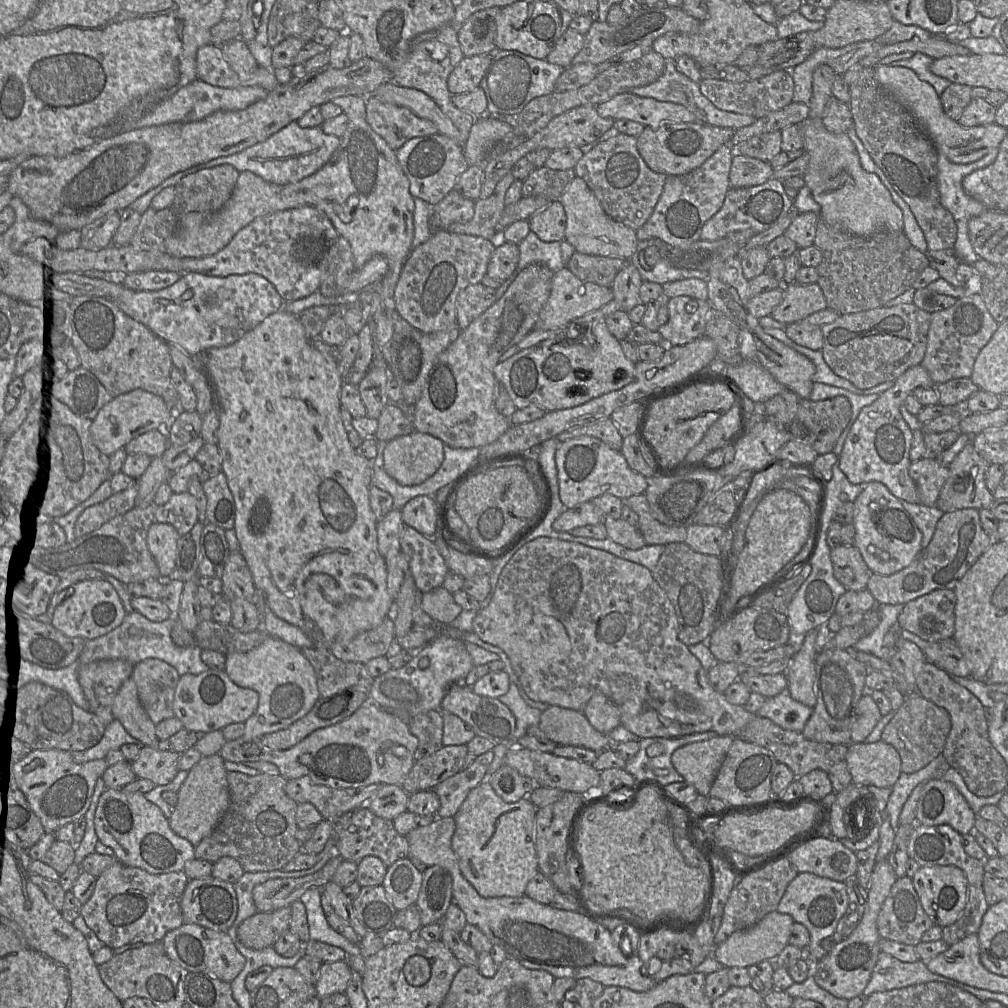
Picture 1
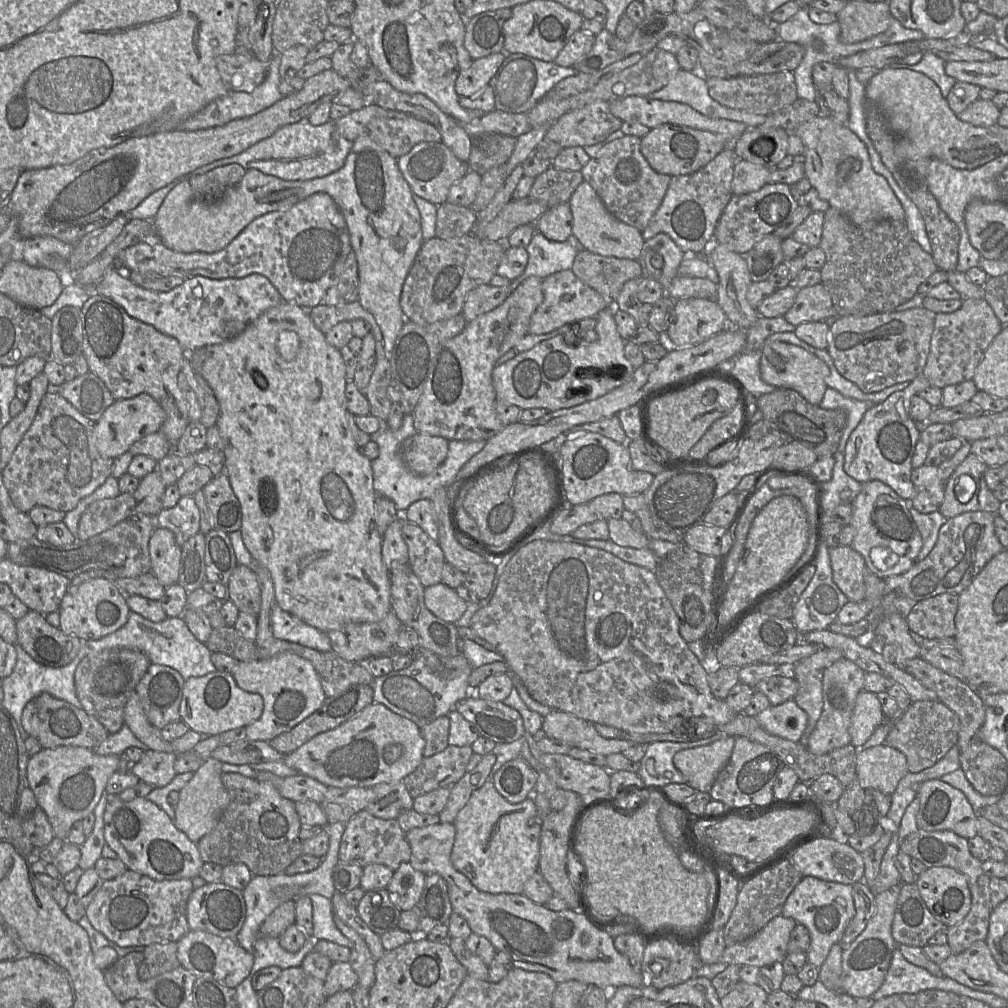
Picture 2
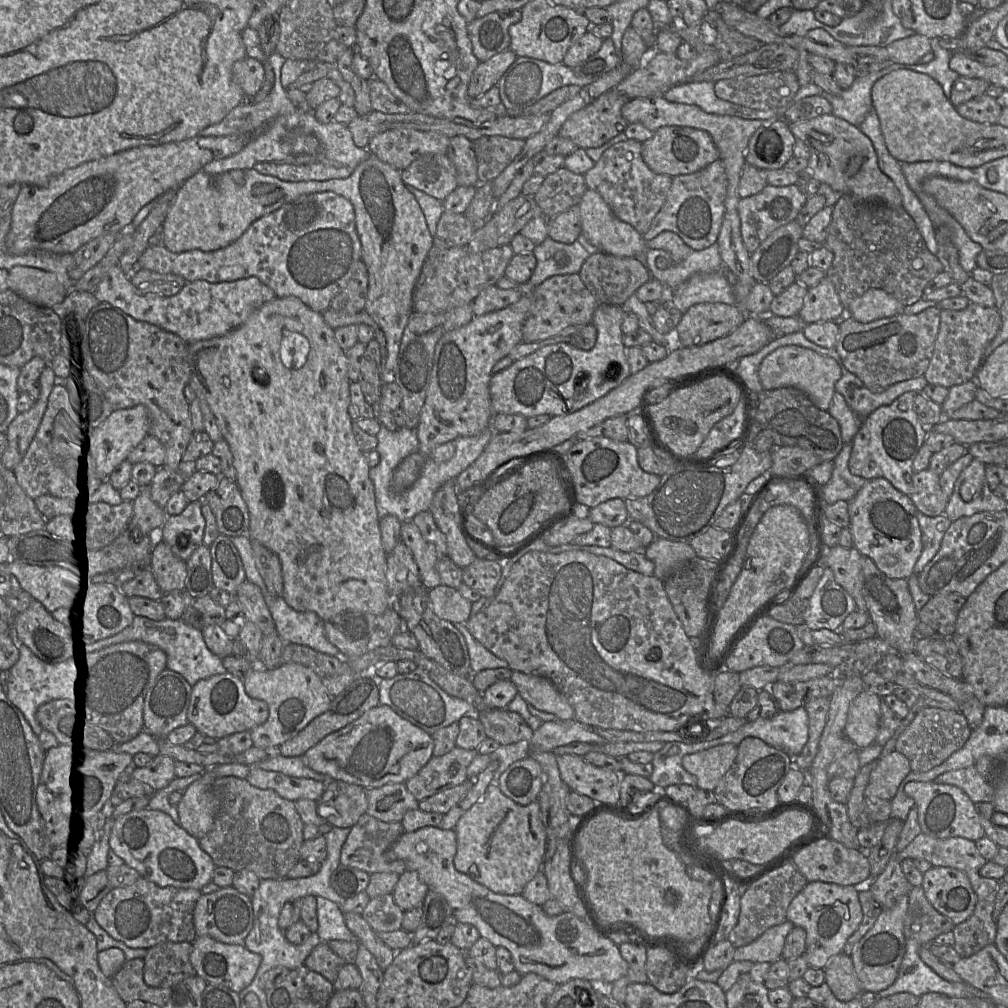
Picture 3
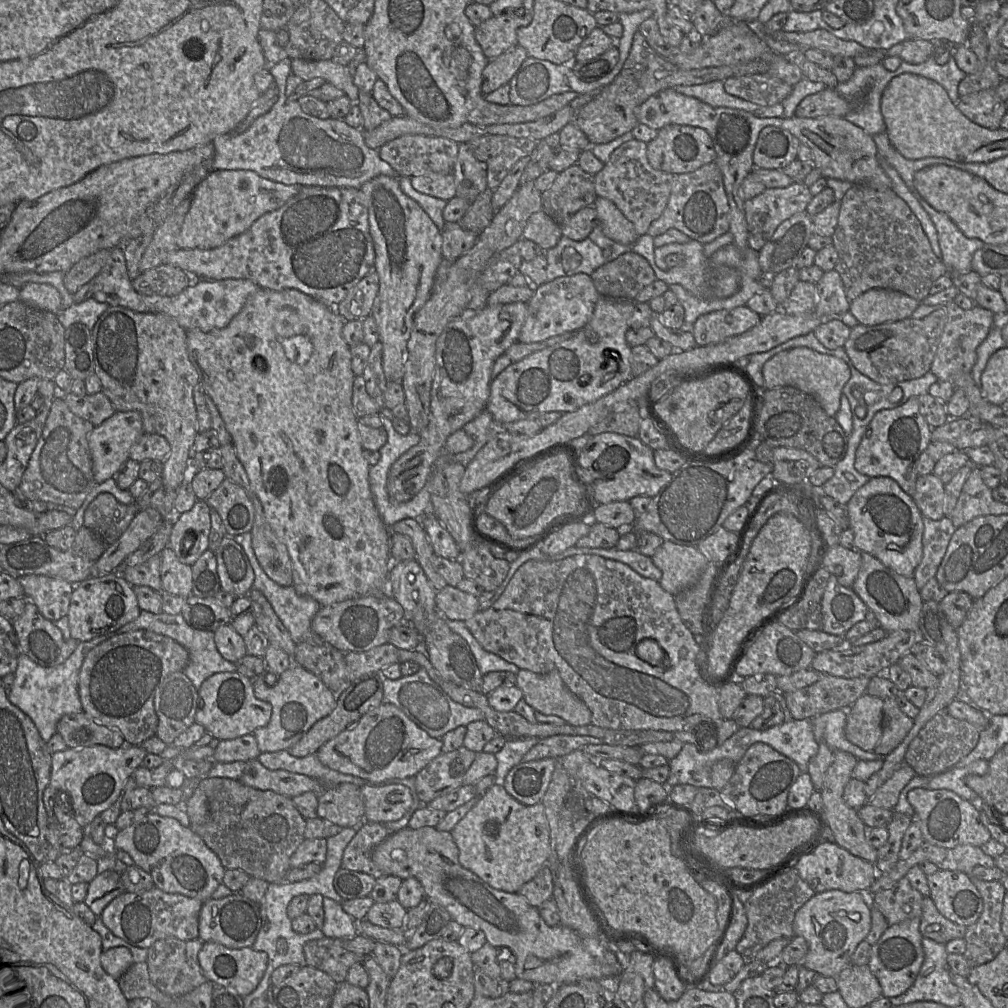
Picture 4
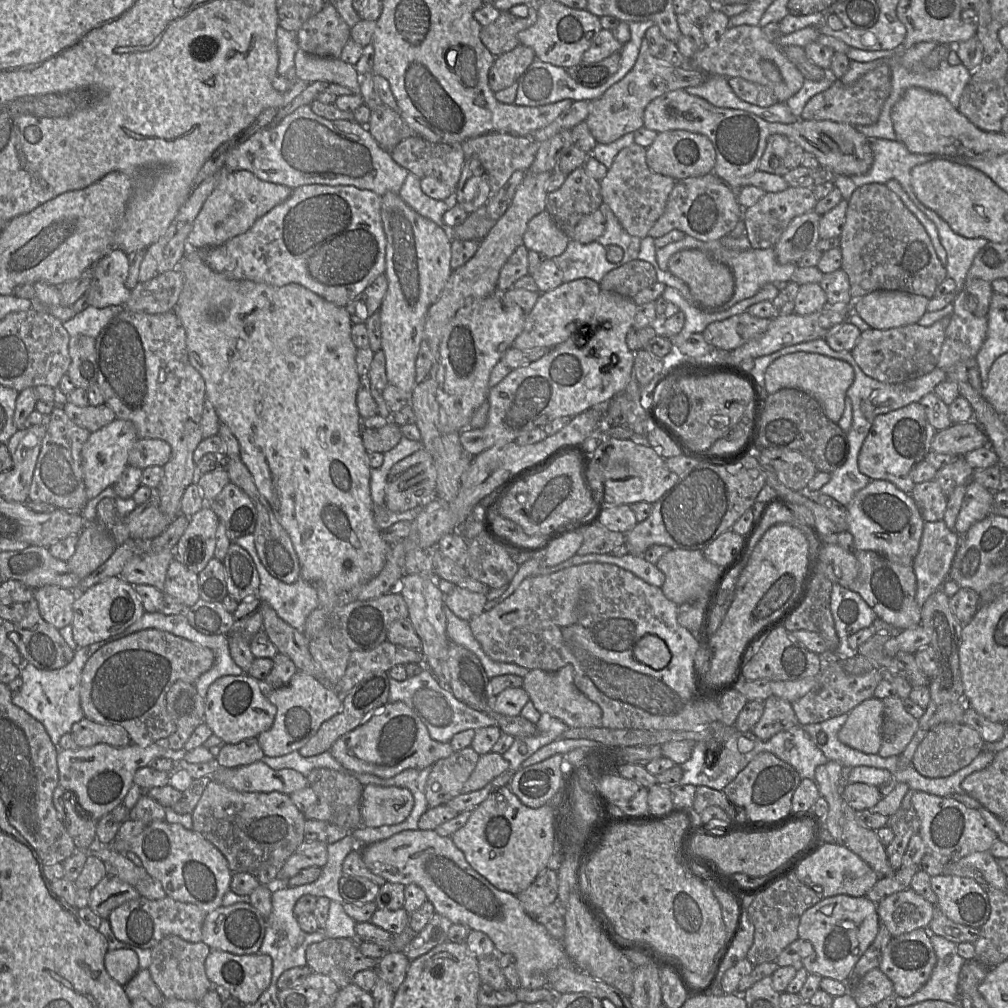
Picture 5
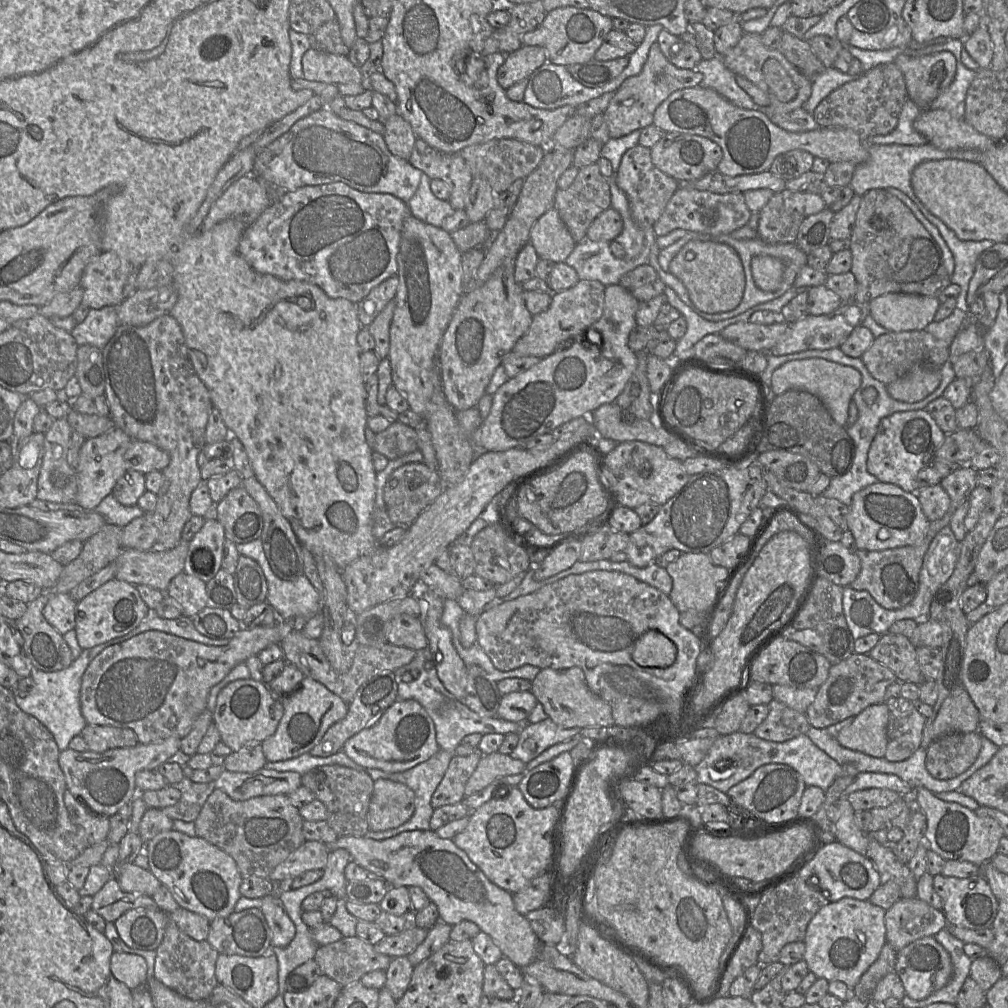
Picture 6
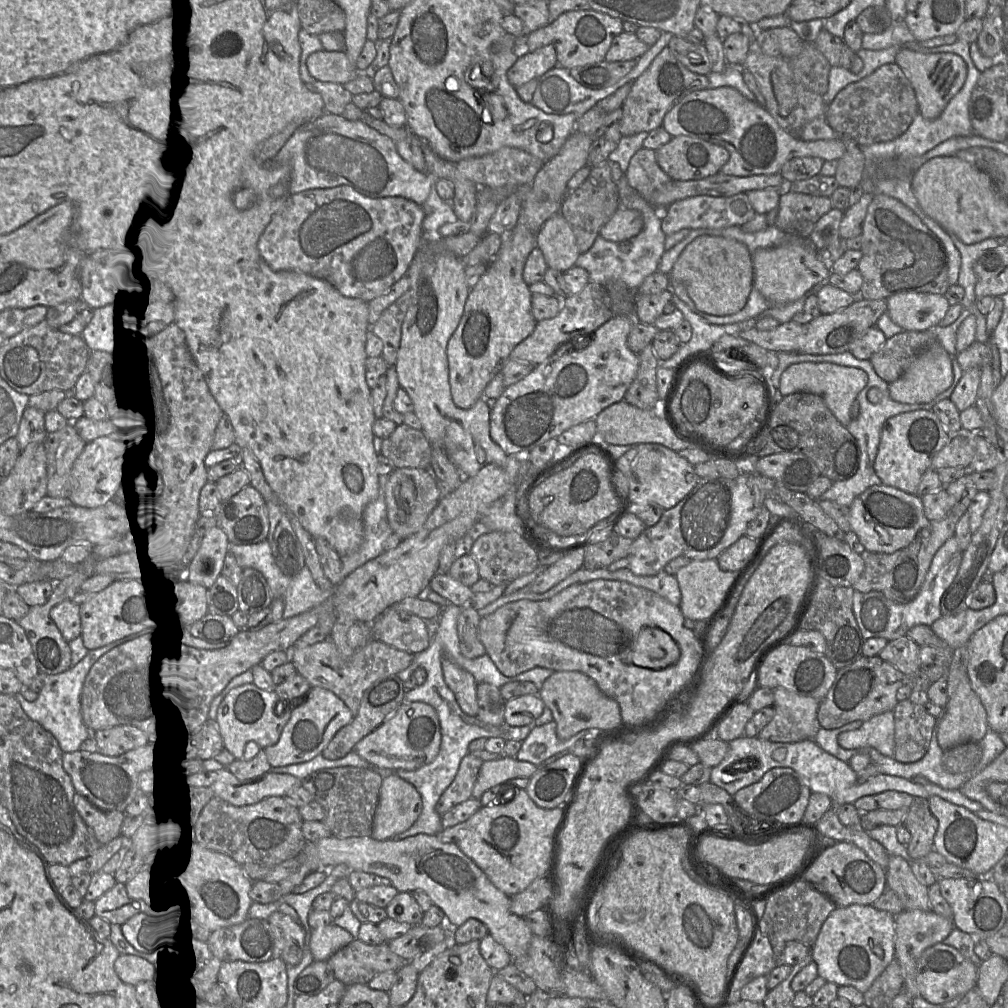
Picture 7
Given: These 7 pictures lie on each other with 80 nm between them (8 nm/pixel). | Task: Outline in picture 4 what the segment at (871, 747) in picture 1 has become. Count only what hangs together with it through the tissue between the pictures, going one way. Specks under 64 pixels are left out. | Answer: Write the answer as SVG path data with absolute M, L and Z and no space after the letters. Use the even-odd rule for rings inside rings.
M904 761L893 775L877 789L873 797L869 798L869 803L880 808L893 810L901 790L915 775L915 770Z

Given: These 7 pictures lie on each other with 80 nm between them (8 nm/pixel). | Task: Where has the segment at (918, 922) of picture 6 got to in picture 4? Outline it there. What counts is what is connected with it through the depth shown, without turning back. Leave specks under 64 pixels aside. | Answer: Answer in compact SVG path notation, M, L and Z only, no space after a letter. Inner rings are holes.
M903 877L892 888L873 894L874 905L884 915L888 925L921 918L924 896Z

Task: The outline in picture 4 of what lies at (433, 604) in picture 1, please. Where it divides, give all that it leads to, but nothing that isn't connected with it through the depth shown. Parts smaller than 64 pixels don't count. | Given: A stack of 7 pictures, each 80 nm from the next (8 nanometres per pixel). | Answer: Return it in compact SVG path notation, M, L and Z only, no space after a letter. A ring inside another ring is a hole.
M447 585L435 596L437 611L447 619L467 621L479 611L479 600L472 594Z

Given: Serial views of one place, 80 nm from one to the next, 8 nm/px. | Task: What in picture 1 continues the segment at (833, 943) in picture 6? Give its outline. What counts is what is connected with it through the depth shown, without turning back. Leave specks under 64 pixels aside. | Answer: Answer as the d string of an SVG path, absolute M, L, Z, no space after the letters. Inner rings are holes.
M799 872L788 884L781 898L777 911L789 914L795 922L803 924L810 932L810 961L817 962L827 953L822 947L822 940L833 935L837 924L848 907L848 894L845 882L821 877L809 872Z

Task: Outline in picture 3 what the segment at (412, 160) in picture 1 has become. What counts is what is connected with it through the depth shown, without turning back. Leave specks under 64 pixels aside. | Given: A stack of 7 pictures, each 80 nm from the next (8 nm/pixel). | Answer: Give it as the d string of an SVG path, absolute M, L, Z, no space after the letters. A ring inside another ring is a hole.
M447 154L424 155L401 171L406 185L410 185L440 201L458 186L456 170Z

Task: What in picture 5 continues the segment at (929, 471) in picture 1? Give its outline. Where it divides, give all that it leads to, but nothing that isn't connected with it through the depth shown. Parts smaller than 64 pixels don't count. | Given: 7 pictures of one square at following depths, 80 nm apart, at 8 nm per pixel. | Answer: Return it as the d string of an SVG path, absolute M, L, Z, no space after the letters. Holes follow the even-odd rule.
M935 479L915 484L910 495L924 521L943 520L947 507L947 496Z

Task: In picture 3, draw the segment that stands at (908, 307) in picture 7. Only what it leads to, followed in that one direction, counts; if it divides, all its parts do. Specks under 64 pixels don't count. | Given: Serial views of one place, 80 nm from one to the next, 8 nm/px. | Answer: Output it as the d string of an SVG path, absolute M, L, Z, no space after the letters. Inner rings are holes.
M869 289L846 310L847 317L861 323L904 314L905 305L882 289Z

